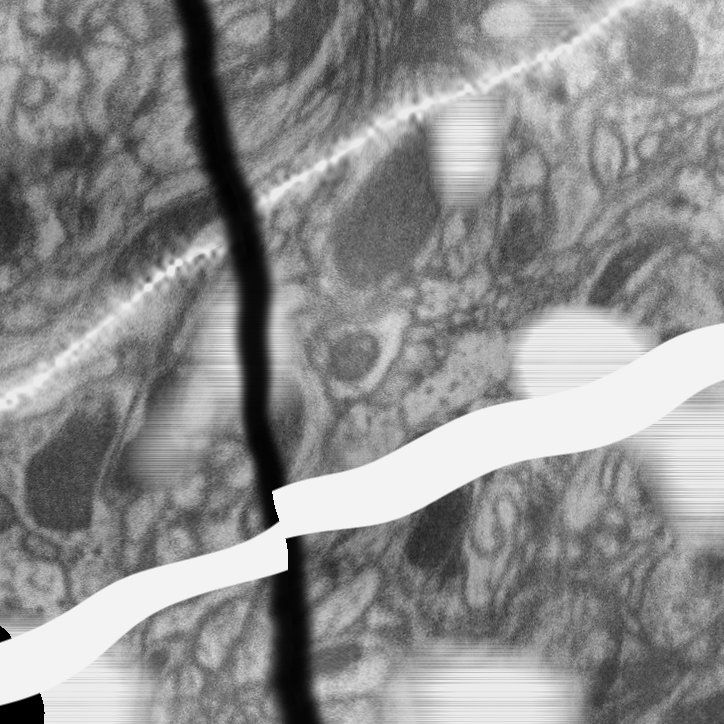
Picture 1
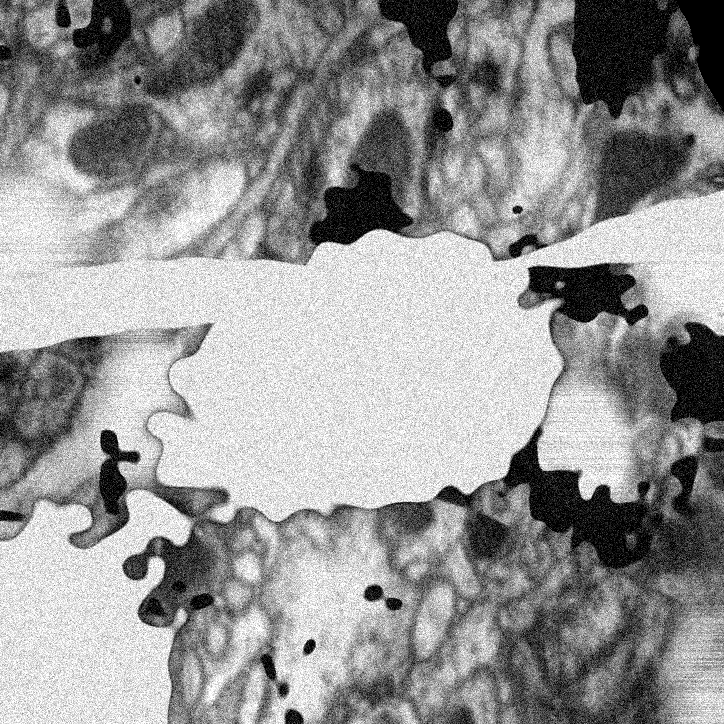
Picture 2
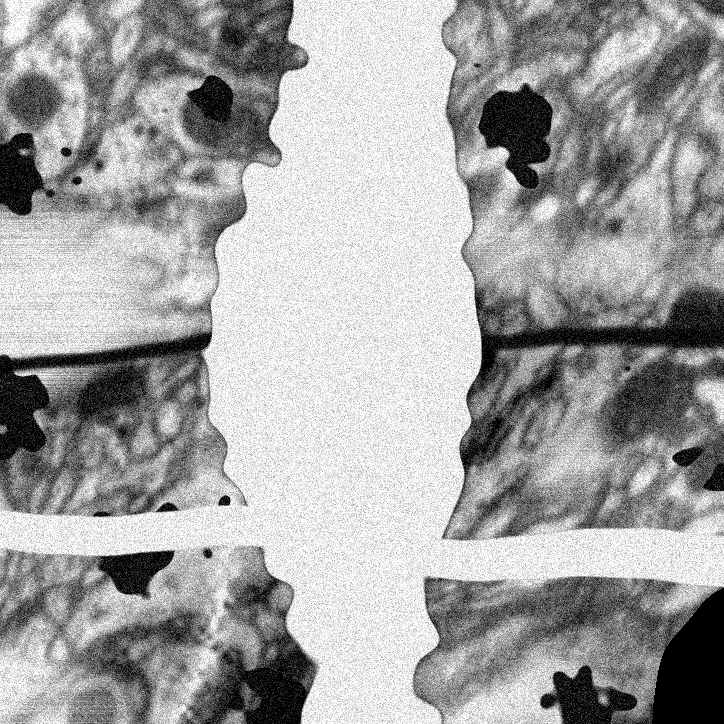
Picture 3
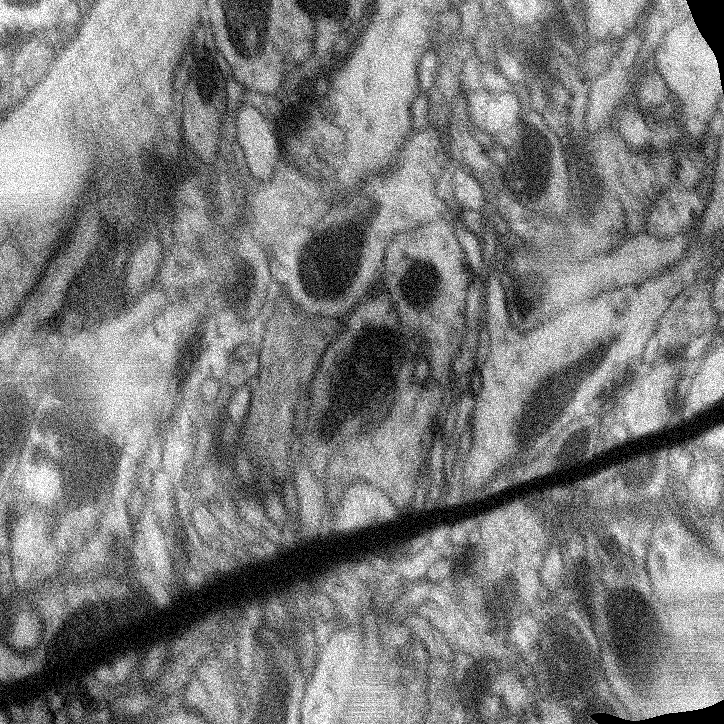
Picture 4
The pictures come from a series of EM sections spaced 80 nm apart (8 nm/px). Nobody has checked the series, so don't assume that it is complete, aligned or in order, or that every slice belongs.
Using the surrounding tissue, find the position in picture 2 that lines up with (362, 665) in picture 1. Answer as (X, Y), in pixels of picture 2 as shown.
(468, 654)

